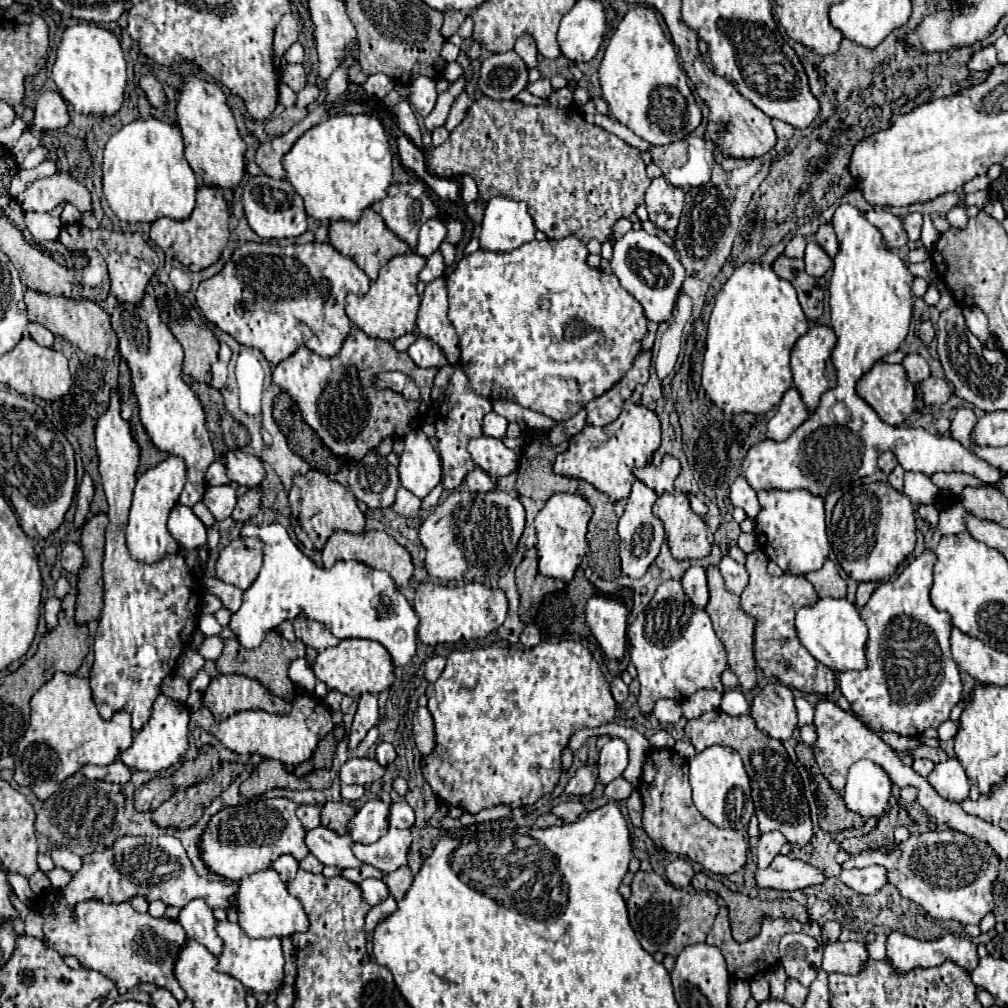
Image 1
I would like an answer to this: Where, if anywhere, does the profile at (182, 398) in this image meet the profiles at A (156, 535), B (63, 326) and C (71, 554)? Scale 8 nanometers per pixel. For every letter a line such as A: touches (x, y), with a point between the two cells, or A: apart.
A: touches (185, 473)
B: touches (115, 333)
C: apart

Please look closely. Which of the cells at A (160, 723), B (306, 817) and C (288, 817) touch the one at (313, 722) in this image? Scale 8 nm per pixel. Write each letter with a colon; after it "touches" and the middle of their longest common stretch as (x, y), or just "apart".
A: touches (189, 720)
B: apart
C: apart

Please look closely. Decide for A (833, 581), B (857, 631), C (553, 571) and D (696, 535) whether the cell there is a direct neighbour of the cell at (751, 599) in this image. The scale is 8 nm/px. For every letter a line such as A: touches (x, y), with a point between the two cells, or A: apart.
A: touches (811, 585)
B: touches (801, 642)
C: apart
D: apart

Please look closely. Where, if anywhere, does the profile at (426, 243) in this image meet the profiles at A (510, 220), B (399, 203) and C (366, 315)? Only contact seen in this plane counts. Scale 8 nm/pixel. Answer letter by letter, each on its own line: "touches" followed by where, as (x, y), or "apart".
A: apart
B: touches (421, 226)
C: touches (420, 255)

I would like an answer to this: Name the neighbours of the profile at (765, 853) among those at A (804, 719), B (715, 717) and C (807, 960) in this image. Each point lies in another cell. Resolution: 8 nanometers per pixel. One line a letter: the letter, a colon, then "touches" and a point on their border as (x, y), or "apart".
A: apart
B: touches (777, 831)
C: apart

